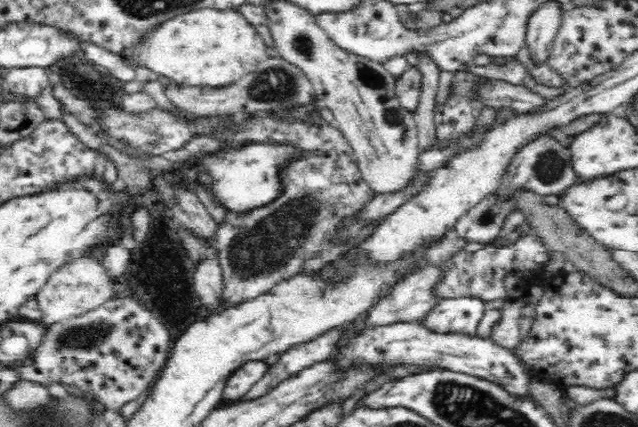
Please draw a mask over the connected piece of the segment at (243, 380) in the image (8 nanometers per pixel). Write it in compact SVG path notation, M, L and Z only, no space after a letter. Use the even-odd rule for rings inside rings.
M255 360L245 362L239 369L233 372L224 387L224 397L226 399L237 399L245 395L261 379L270 365L263 361Z

